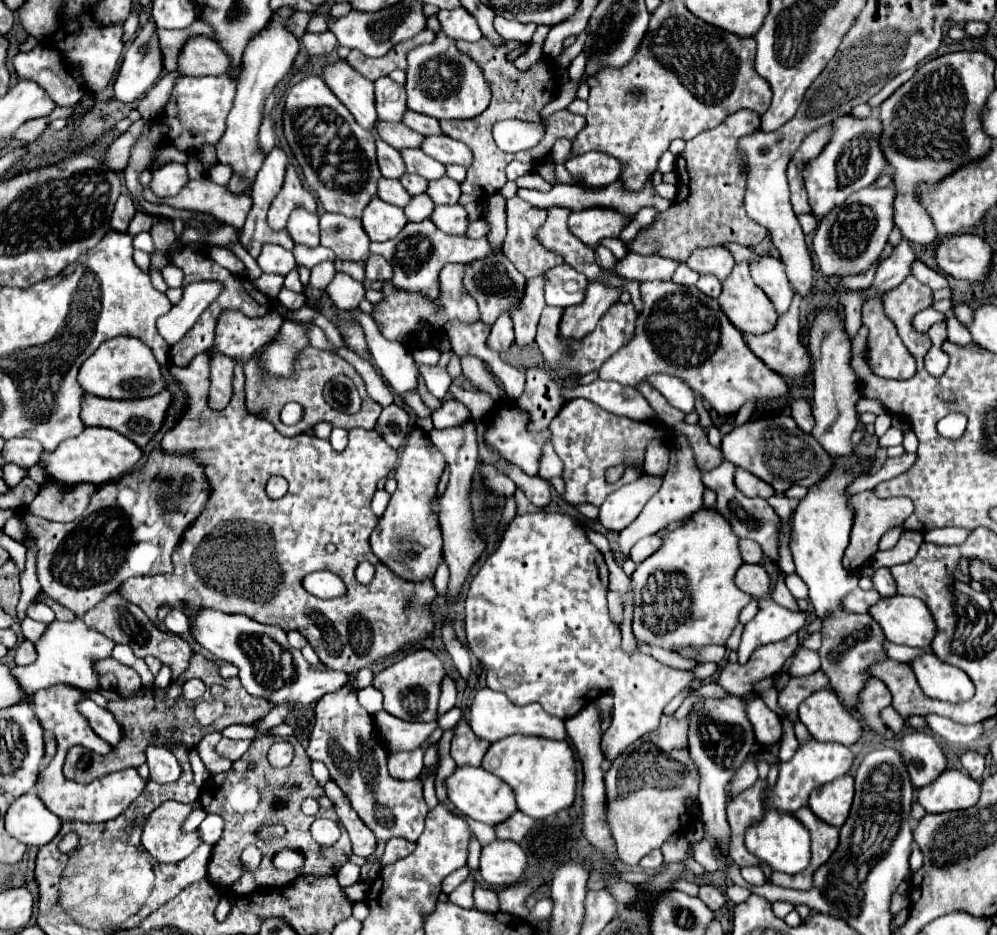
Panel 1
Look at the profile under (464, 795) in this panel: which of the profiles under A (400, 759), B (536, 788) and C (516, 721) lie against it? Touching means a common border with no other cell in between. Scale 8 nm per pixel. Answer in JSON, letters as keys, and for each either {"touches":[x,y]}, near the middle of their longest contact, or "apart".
{"A":"apart","B":{"touches":[505,783]},"C":"apart"}

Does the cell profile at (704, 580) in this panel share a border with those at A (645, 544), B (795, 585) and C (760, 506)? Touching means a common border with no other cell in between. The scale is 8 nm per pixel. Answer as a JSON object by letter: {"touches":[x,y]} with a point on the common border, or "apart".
{"A":{"touches":[652,553]},"B":"apart","C":{"touches":[729,521]}}

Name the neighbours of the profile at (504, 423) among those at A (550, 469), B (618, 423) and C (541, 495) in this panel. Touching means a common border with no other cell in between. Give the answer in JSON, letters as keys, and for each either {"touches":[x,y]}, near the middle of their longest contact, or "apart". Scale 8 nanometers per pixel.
{"A":{"touches":[541,456]},"B":{"touches":[551,433]},"C":{"touches":[521,470]}}

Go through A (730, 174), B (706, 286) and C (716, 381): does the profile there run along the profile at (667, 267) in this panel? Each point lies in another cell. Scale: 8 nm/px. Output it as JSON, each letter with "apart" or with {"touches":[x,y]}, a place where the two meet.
{"A":{"touches":[655,253]},"B":"apart","C":{"touches":[656,279]}}

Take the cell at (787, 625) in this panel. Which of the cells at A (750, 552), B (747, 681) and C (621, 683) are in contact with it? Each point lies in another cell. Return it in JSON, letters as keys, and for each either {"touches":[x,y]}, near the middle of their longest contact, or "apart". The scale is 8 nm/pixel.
{"A":"apart","B":{"touches":[763,644]},"C":"apart"}

